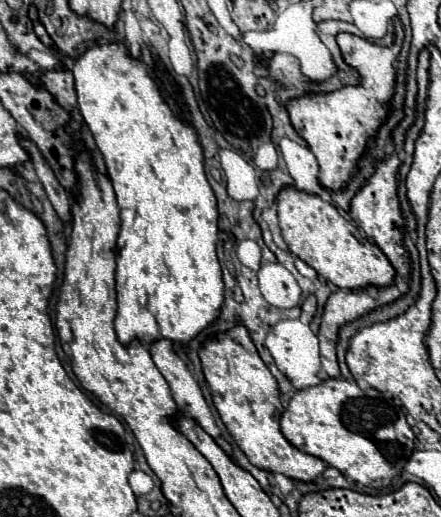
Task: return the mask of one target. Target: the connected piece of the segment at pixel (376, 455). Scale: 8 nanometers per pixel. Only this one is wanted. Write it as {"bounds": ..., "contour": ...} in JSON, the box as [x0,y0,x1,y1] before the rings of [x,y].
{"bounds":[281,379,415,487],"contour":[[[327,379],[315,387],[297,391],[289,401],[289,407],[281,415],[281,433],[293,447],[319,457],[327,465],[339,469],[345,477],[367,487],[389,485],[391,479],[403,471],[407,457],[411,457],[413,453],[415,441],[415,435],[399,407],[387,401],[379,391],[361,389],[355,381],[345,379]]]}

